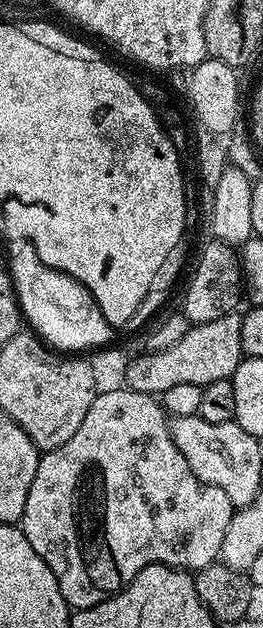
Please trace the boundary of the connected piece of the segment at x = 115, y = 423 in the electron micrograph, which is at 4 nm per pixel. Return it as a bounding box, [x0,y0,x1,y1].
[19,386,235,609]

